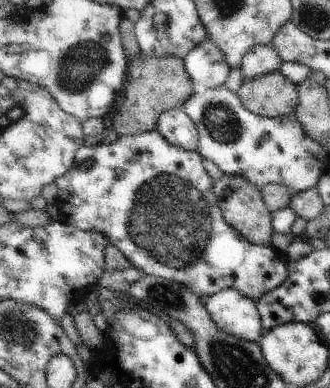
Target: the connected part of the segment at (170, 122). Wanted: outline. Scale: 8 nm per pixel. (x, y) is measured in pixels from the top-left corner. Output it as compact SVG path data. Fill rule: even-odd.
M183 105L165 111L157 122L157 132L177 148L195 151L198 147L198 130L195 123L183 110Z

